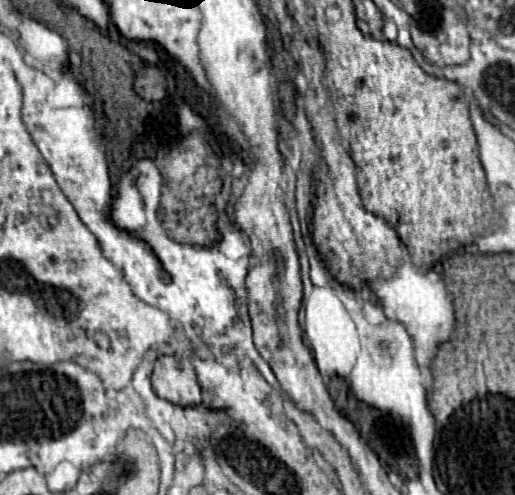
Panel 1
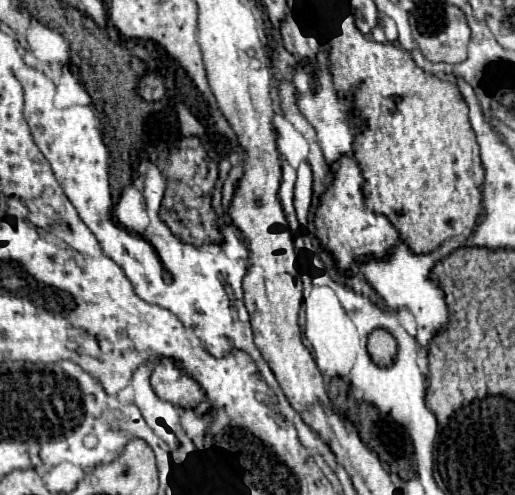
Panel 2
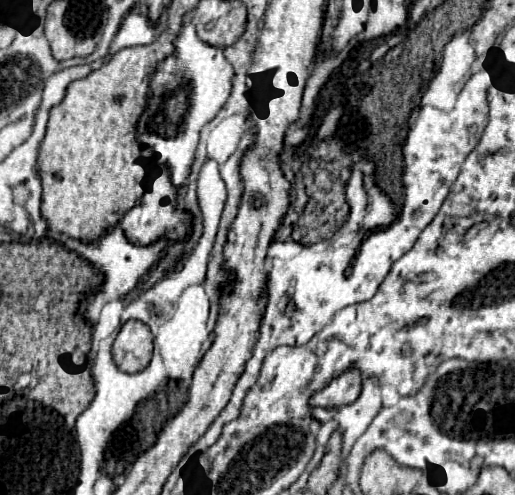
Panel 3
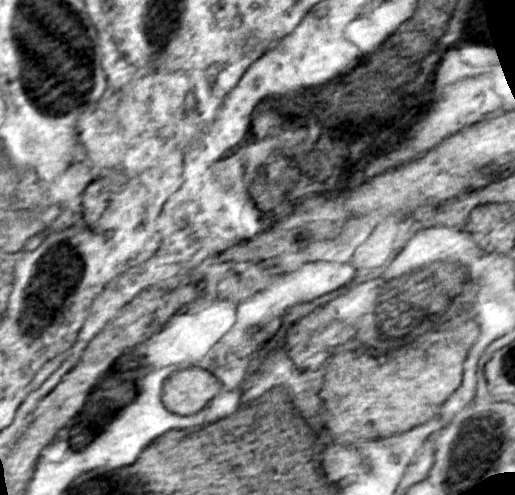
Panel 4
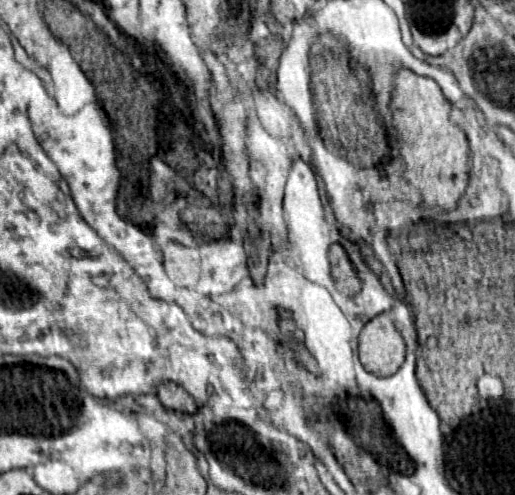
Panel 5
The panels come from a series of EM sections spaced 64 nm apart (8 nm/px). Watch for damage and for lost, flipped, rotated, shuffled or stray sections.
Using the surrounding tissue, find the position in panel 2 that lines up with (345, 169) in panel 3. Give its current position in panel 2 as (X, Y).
(169, 169)

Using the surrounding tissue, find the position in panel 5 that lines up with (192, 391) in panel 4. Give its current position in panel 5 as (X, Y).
(382, 344)

